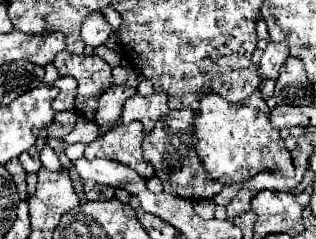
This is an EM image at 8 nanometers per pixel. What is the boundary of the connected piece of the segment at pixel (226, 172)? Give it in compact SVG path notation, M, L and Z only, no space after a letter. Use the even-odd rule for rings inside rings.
M256 91L246 103L232 105L216 93L208 93L200 101L200 115L194 117L198 155L210 179L224 185L244 183L260 171L280 171L294 177L292 157L280 137L280 131L270 123L270 109Z

